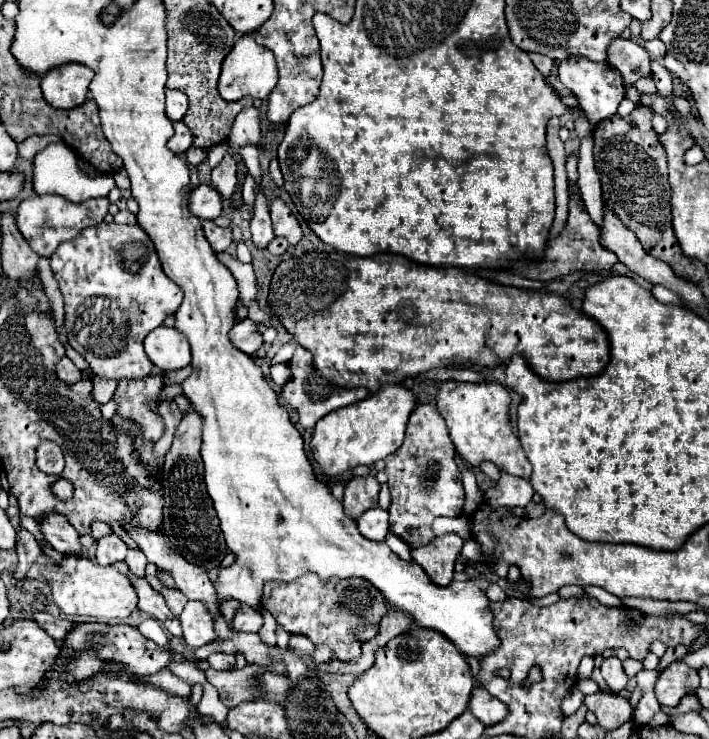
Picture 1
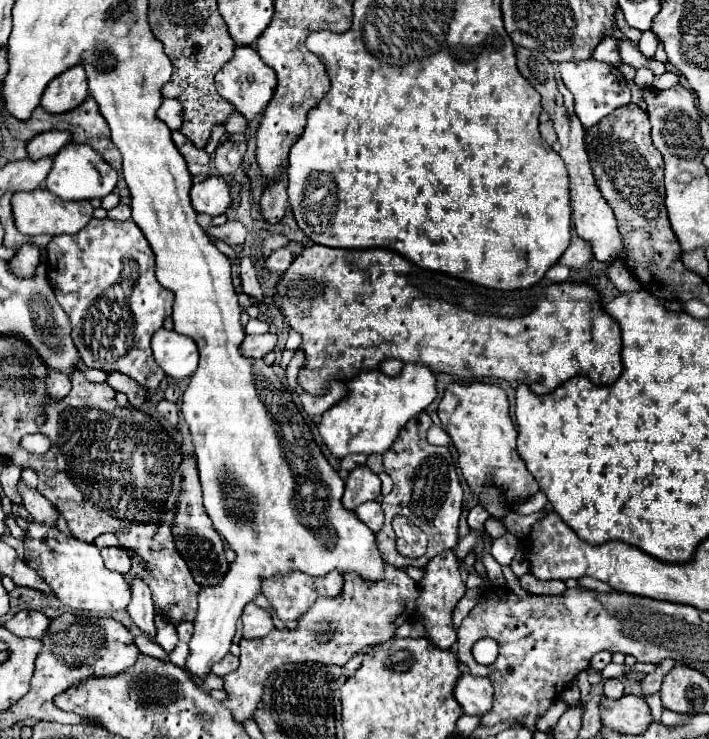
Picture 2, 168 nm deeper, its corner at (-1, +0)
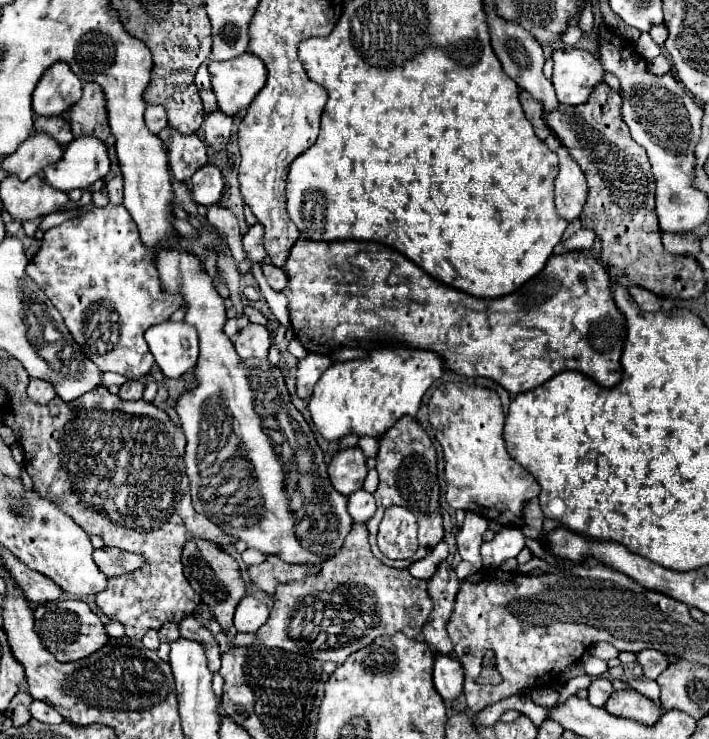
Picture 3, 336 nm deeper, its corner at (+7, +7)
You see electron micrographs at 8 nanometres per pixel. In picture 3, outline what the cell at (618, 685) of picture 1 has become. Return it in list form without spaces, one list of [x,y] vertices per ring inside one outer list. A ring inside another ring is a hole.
[[[595,678],[589,686],[589,702],[593,706],[605,706],[611,692],[613,692],[613,686],[609,678]]]

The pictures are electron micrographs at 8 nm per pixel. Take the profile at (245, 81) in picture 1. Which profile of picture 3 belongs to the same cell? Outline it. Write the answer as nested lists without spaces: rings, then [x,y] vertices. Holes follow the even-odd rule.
[[[251,52],[225,62],[211,62],[209,74],[219,110],[229,116],[247,108],[267,80],[265,64]]]

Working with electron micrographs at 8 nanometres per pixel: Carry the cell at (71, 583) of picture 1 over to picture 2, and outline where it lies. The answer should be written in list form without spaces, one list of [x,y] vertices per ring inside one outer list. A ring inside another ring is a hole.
[[[29,521],[25,529],[25,563],[35,569],[47,585],[51,585],[55,597],[71,609],[121,611],[131,601],[131,589],[125,577],[103,565],[99,549],[93,543],[61,533],[57,527]]]

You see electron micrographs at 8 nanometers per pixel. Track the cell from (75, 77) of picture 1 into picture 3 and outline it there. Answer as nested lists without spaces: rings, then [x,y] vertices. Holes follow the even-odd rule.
[[[65,62],[53,64],[37,82],[33,110],[39,116],[59,116],[81,98],[81,80]]]

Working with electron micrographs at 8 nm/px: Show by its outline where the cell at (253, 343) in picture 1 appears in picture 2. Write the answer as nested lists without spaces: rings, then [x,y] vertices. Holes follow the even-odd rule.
[[[265,333],[265,335],[245,335],[241,353],[251,359],[263,359],[267,353],[275,349],[277,335],[275,333]]]

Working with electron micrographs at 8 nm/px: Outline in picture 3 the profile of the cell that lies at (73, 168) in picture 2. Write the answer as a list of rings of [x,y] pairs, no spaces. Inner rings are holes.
[[[79,136],[67,144],[59,162],[43,170],[43,178],[57,190],[87,190],[93,182],[109,172],[109,156],[105,144],[95,136]]]

